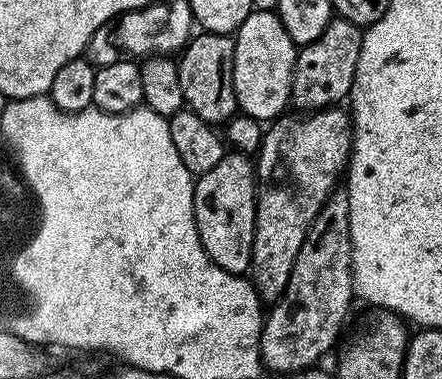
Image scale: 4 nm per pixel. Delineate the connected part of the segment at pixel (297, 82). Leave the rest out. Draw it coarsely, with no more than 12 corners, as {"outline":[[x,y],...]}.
{"outline":[[334,16],[298,50],[299,111],[347,101],[363,27]]}

